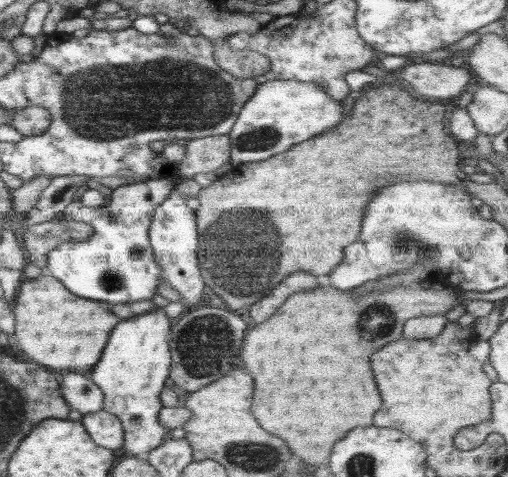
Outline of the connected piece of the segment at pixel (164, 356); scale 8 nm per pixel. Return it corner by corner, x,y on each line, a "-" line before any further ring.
160,307
127,320
121,319
109,332
101,359
89,373
90,379
103,392
103,409
121,421
125,441
119,449
127,457
145,457
169,437
171,430
159,423
158,414
164,407
159,394
170,377
172,359
168,336
172,324

